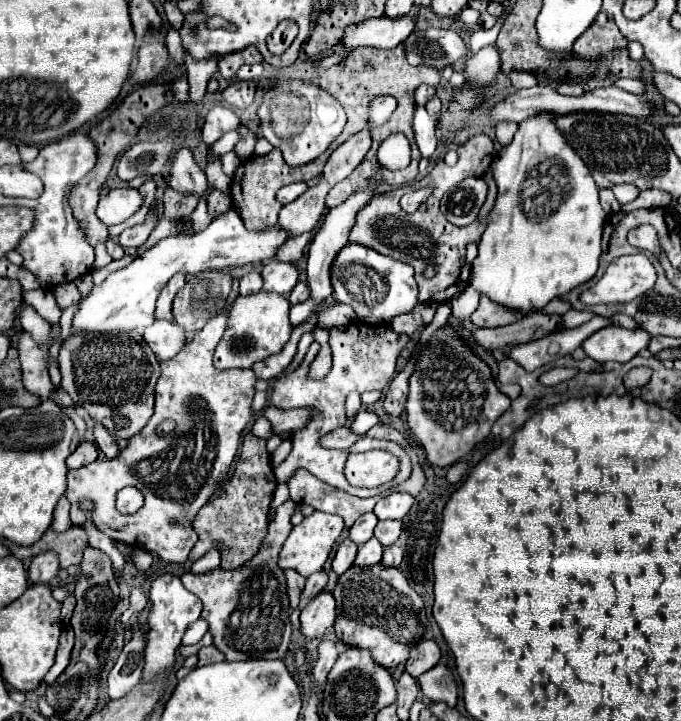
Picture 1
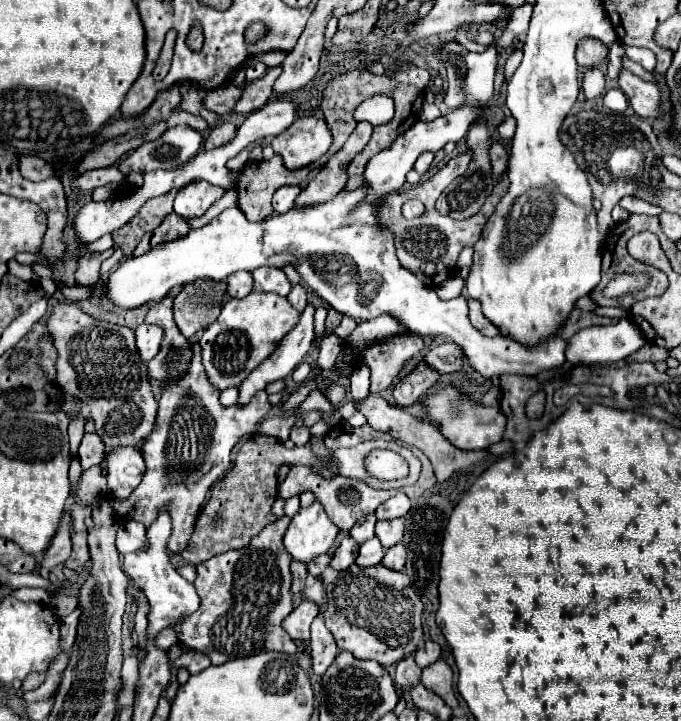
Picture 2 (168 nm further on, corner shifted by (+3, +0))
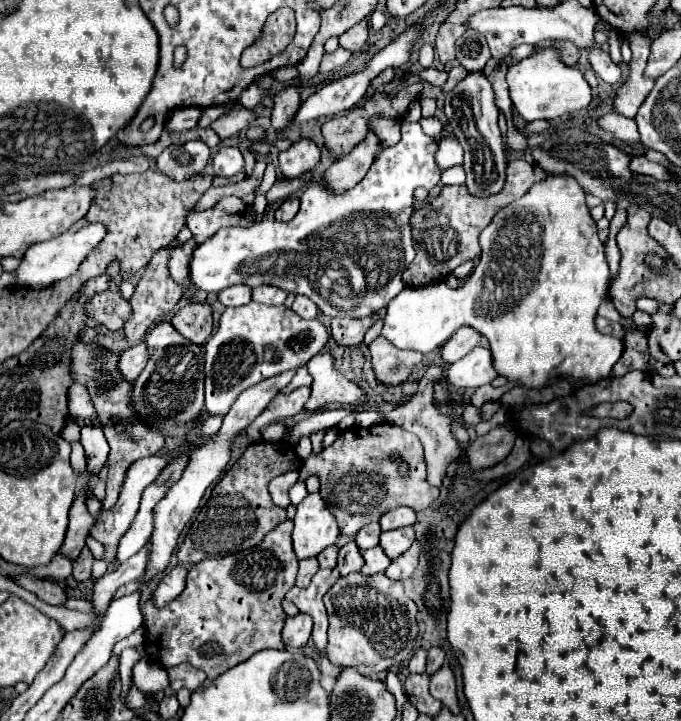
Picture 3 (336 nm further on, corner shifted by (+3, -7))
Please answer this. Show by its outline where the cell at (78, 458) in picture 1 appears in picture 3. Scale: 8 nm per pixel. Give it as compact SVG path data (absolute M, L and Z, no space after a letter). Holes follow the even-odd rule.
M84 425L80 443L84 445L84 451L86 451L88 471L100 473L100 469L104 467L104 463L108 459L108 443L102 433L102 427L100 425Z

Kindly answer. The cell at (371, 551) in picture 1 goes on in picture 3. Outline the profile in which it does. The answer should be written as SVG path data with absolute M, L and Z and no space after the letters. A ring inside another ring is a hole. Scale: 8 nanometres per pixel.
M372 547L372 549L364 551L362 555L364 555L364 559L366 559L364 567L360 569L360 571L362 571L362 575L382 573L382 571L386 571L386 569L388 569L388 565L392 563L392 561L388 559L388 555L384 555L384 551L382 551L380 547Z

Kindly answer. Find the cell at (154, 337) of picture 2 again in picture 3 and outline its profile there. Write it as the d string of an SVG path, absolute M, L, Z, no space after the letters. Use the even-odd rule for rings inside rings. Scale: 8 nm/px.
M136 343L134 347L130 347L128 351L124 351L120 355L120 361L118 361L118 371L124 375L126 381L134 381L140 371L144 369L144 363L148 363L148 349L144 347L144 343Z

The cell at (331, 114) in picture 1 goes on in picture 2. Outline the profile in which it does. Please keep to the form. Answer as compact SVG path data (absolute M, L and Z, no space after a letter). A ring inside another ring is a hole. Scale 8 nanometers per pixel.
M320 114L300 116L290 128L272 140L276 154L284 158L288 170L298 170L324 156L332 144L332 132Z

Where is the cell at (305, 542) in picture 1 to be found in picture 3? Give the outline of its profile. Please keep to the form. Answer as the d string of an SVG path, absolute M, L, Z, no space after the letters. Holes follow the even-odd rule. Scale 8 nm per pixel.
M308 493L294 517L294 553L298 559L316 557L324 547L334 545L340 535L334 515L320 493Z

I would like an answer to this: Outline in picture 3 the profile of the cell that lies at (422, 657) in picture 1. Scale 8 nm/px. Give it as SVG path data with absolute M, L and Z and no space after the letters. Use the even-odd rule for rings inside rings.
M438 647L428 649L428 663L426 663L426 671L432 675L432 673L436 673L442 665L444 665L444 651L438 649Z

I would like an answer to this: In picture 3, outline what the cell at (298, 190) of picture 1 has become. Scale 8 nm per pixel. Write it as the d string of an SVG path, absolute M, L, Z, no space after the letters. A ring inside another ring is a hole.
M290 197L286 199L284 203L280 203L274 211L274 219L276 221L290 221L294 219L294 215L298 213L298 199L296 197Z

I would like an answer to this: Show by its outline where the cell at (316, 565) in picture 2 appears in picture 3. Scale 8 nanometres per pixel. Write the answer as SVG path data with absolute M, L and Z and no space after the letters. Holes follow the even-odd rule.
M330 545L326 547L320 555L318 555L318 563L322 569L334 569L336 567L336 557L338 557L338 547L336 545Z

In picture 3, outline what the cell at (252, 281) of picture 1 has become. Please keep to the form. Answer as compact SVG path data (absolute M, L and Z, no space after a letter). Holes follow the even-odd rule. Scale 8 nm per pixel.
M232 285L224 291L218 293L218 301L224 305L224 307L240 307L240 305L246 305L250 303L250 287L244 287L244 285Z

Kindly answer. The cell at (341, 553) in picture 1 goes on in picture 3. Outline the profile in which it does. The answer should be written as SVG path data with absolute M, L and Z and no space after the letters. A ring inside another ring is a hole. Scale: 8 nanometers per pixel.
M354 541L346 543L342 549L340 549L340 555L338 555L338 569L340 569L340 575L348 575L352 571L360 571L364 565L364 559L362 559L362 551L358 549L358 545Z

